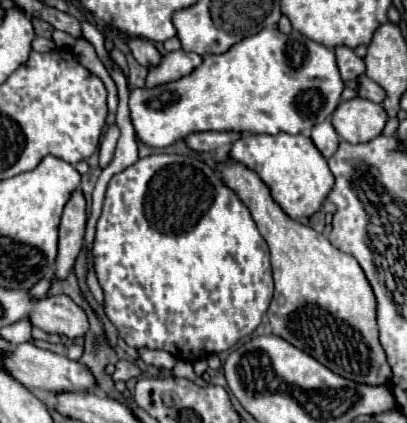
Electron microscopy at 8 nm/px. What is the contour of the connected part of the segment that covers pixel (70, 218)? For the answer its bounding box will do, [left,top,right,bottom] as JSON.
[56,190,86,280]

